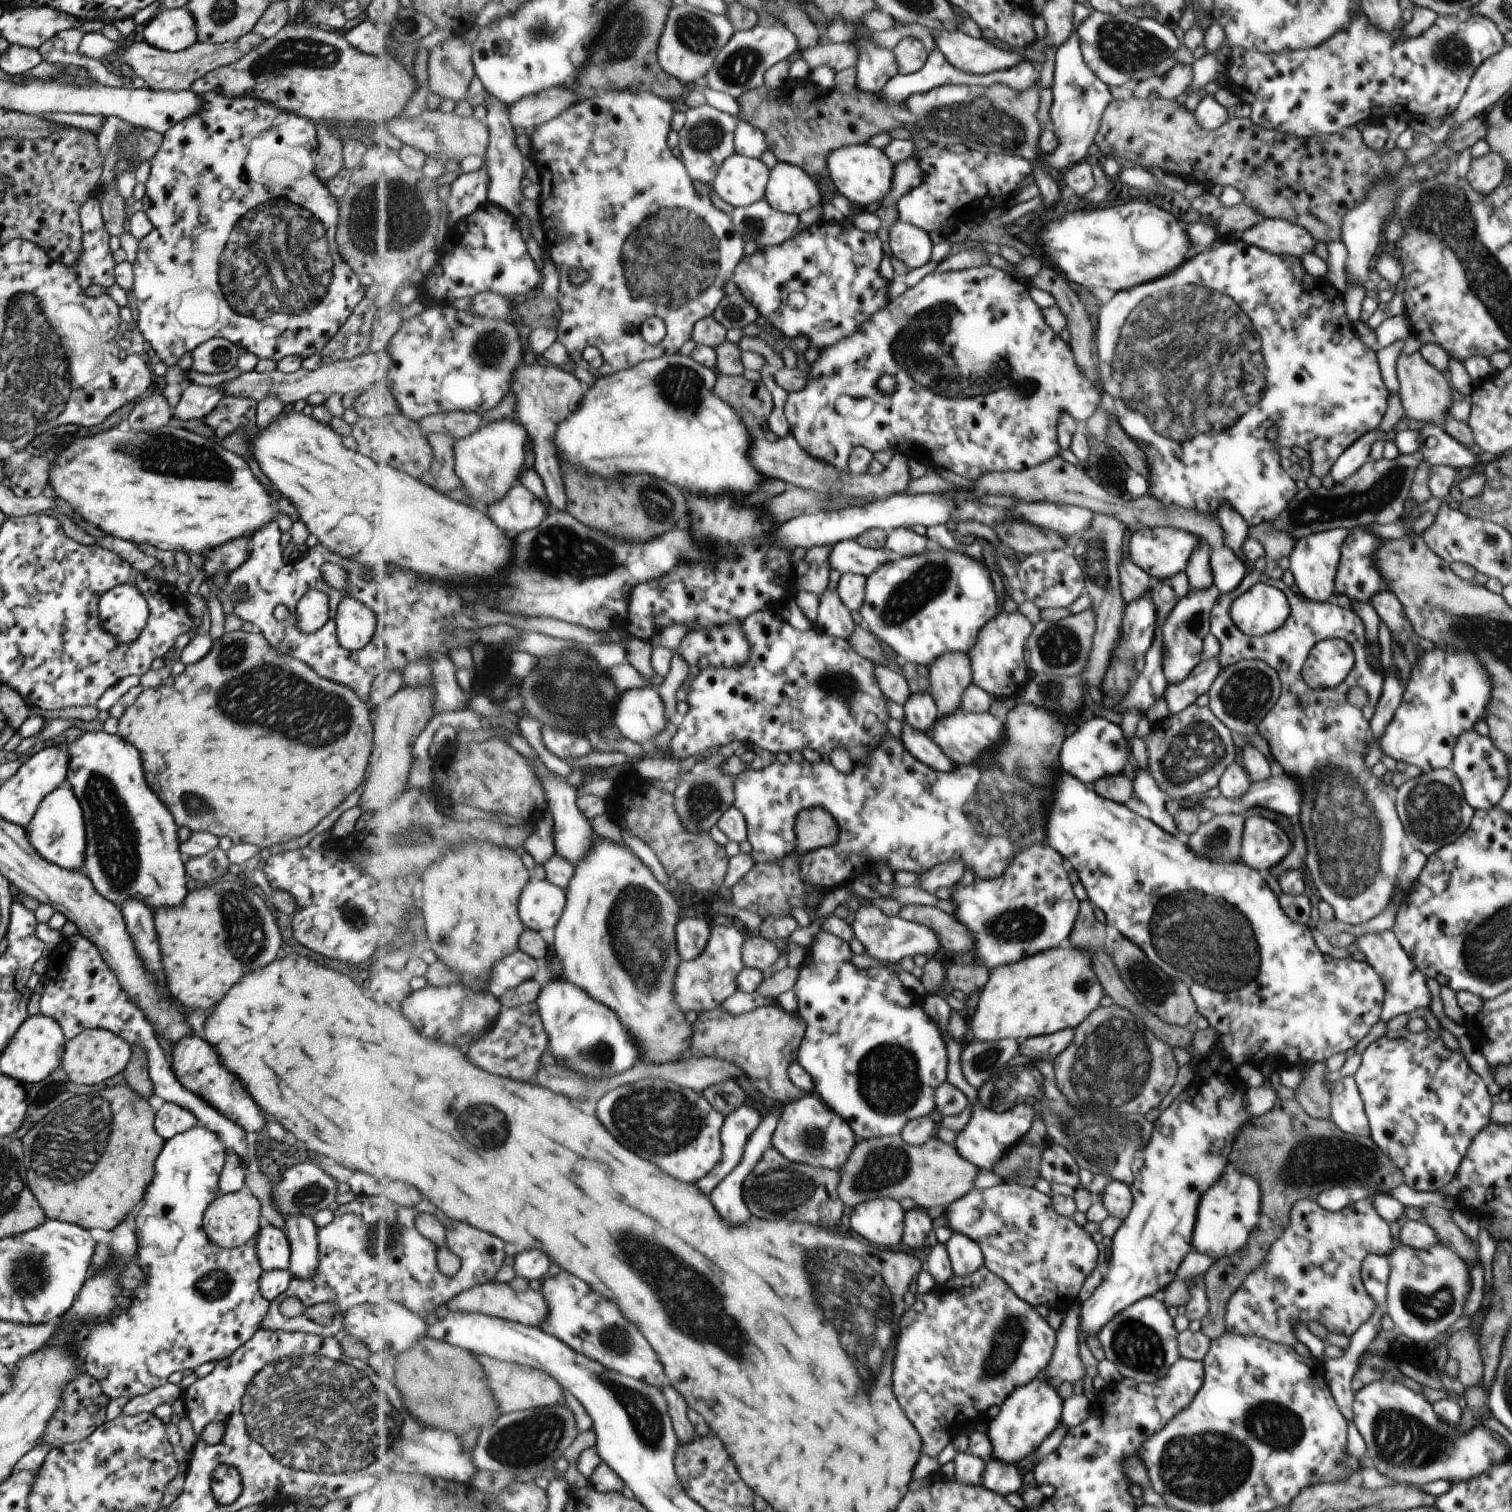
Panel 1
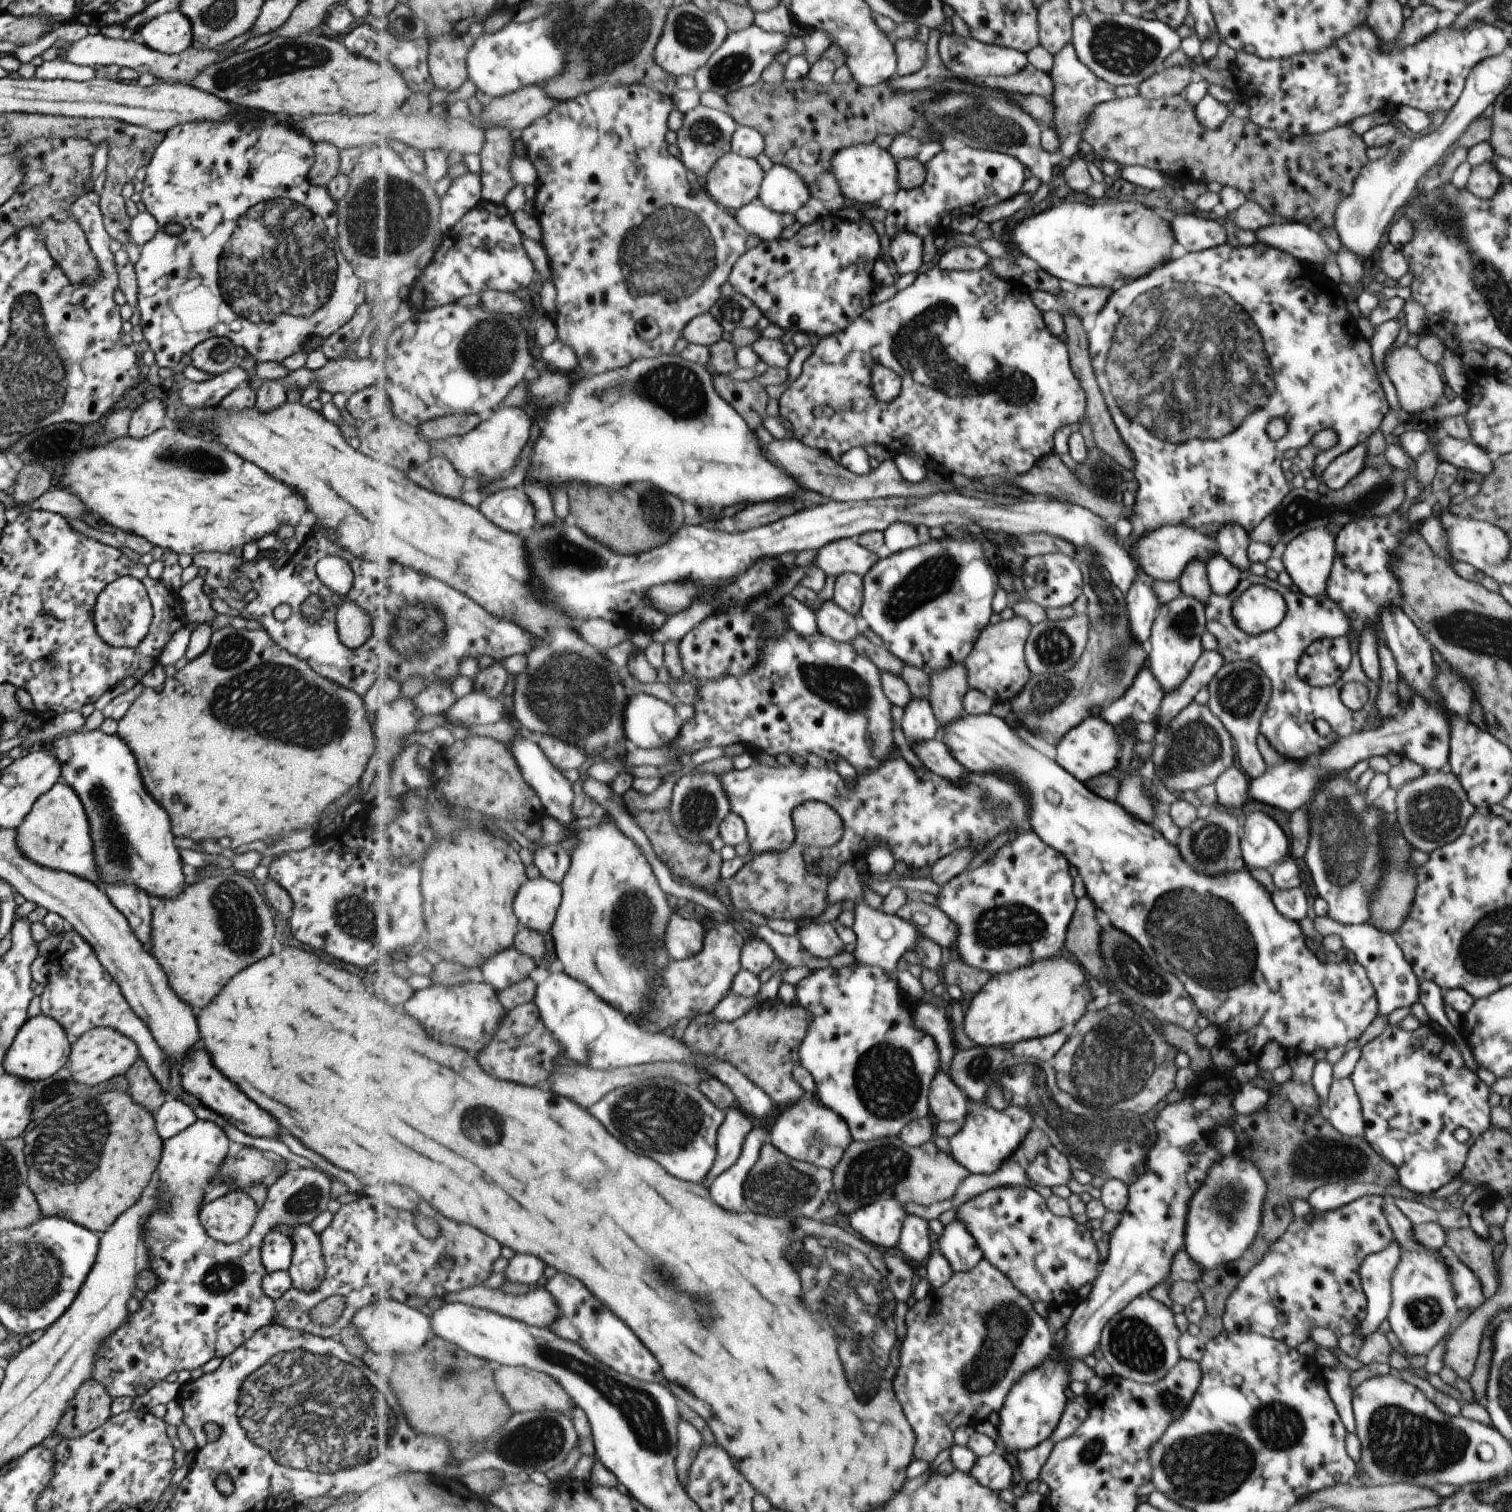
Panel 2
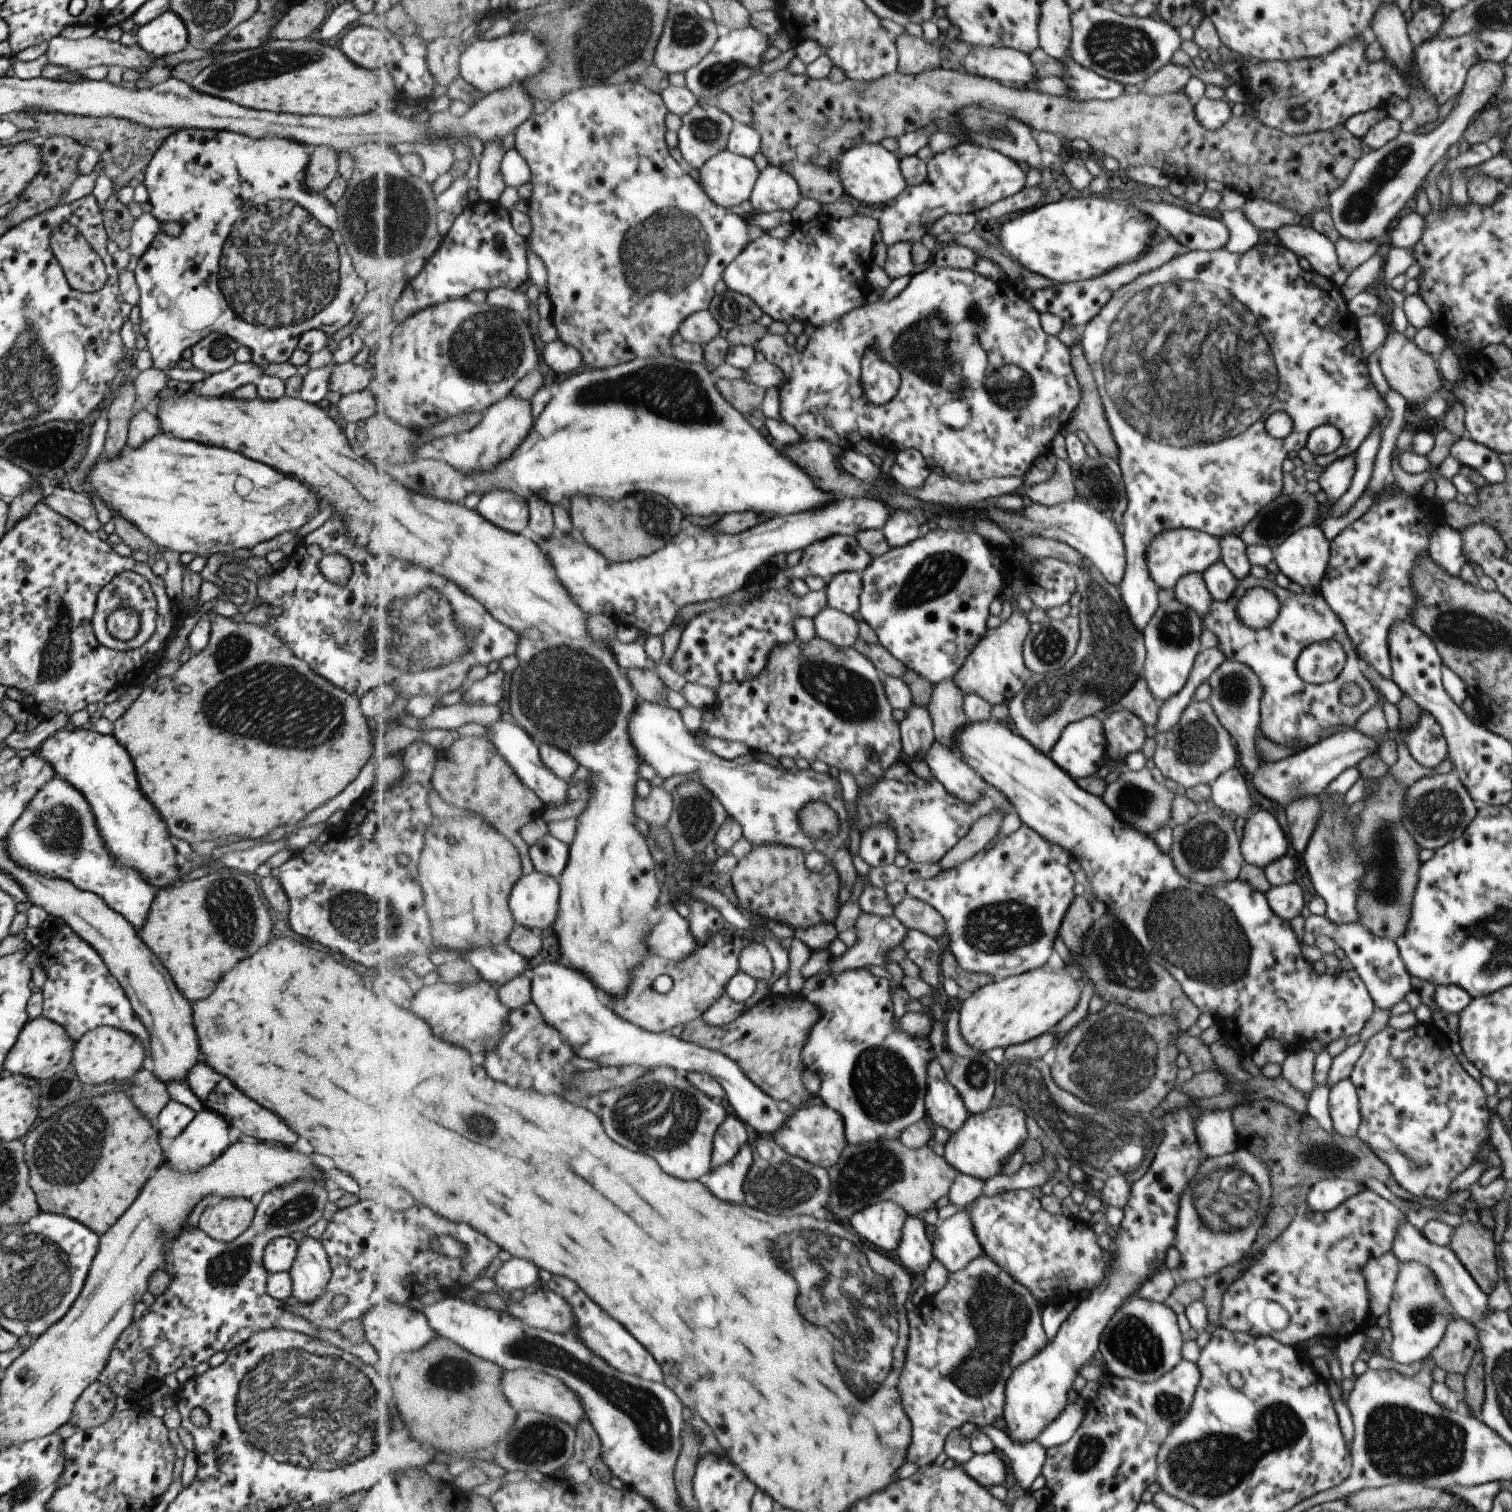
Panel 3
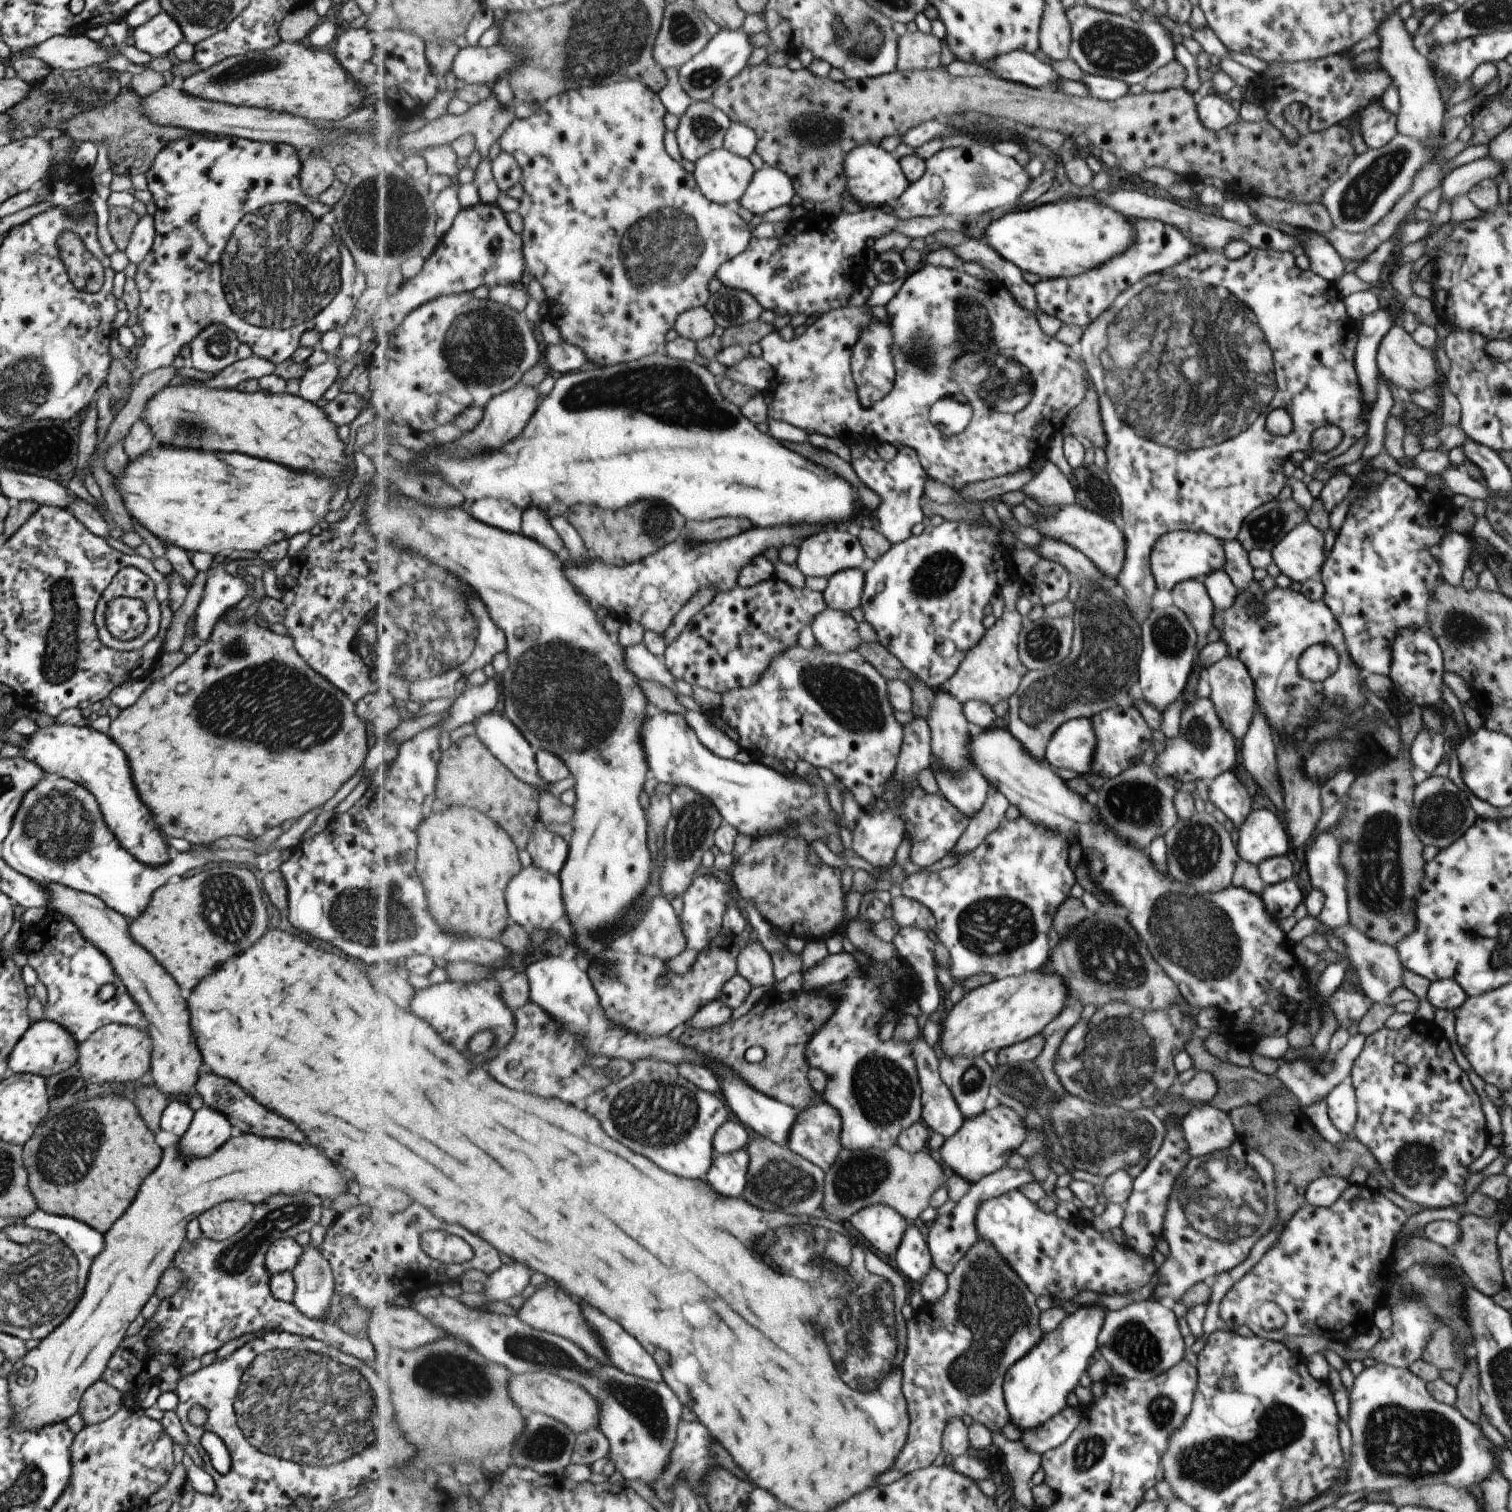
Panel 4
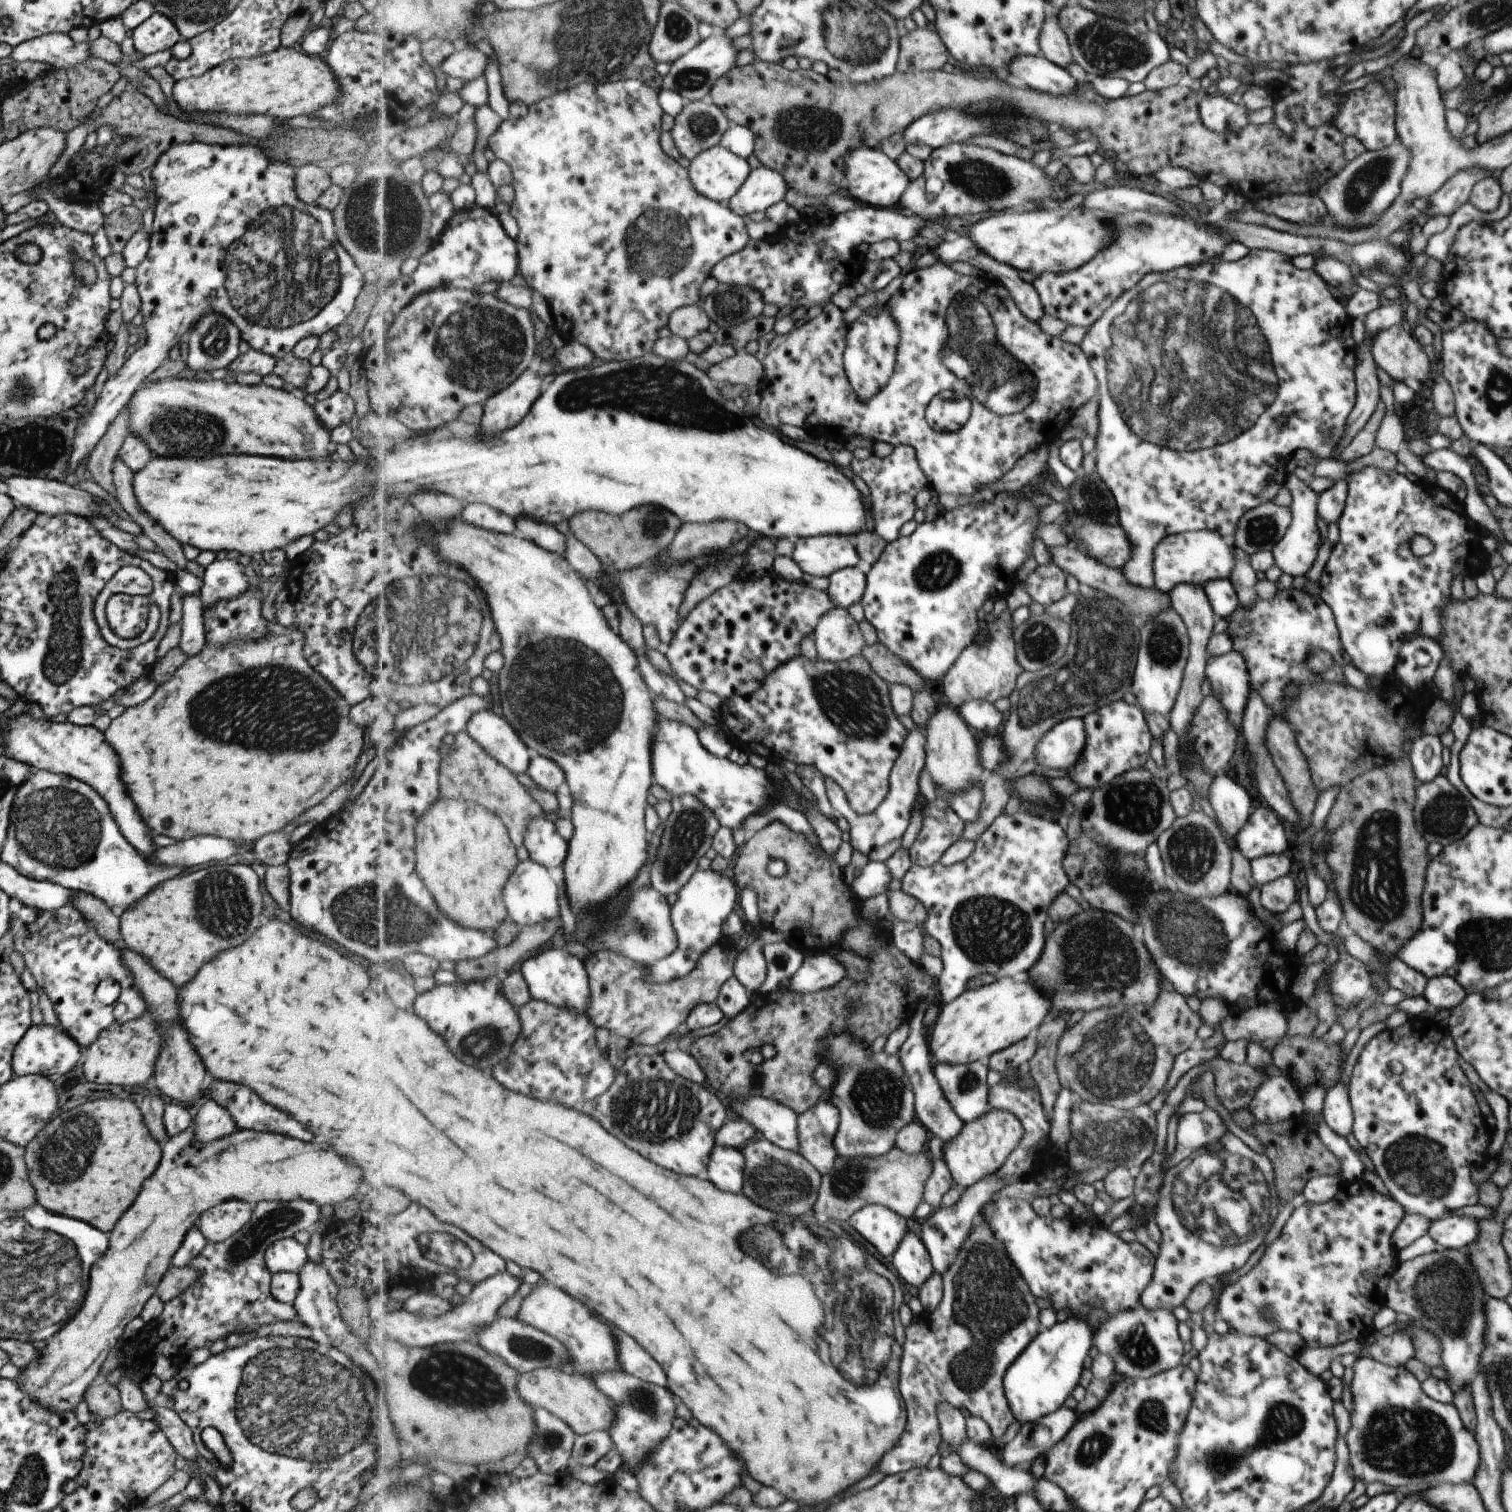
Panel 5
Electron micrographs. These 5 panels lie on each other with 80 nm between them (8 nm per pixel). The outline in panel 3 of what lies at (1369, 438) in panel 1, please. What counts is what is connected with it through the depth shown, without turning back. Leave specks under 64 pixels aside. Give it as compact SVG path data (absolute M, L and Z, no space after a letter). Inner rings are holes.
M1354 454L1345 455L1341 459L1329 464L1317 475L1317 484L1326 494L1329 501L1338 498L1350 487L1350 480L1354 473Z

